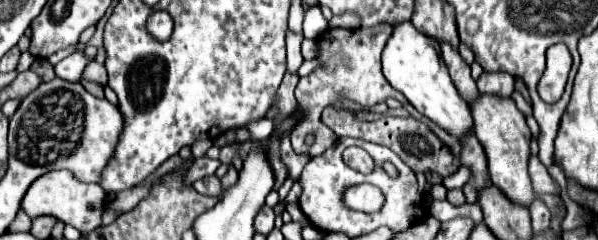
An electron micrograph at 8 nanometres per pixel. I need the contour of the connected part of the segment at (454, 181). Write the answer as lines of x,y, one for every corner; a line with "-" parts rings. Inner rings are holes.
461,166
461,168
459,168
455,174
451,174
451,176
447,176
447,178
443,180
443,186
445,186
447,190
461,188
461,186
465,184
465,180
469,180
469,170

